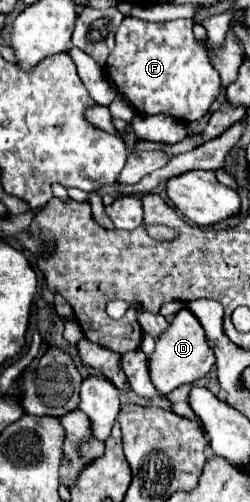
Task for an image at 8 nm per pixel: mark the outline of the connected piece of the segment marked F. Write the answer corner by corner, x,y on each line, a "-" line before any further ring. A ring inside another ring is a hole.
125,17
115,33
115,49
107,59
107,75
117,93
139,113
167,113
181,121
201,119
219,93
219,73
205,47
193,35
191,19
149,23

